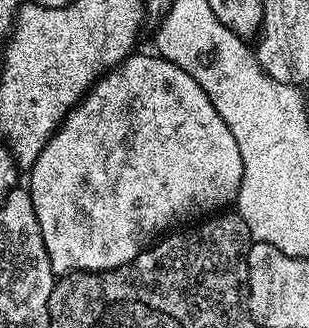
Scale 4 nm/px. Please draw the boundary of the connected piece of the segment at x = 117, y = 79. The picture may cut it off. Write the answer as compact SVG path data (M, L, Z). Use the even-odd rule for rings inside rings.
M132 54L121 61L116 68L112 68L110 72L103 73L91 87L90 92L71 109L71 113L65 117L58 130L48 138L41 154L37 154L37 162L33 162L33 166L29 169L29 176L31 176L29 191L33 198L33 210L37 210L41 238L45 242L45 250L49 254L51 268L57 274L104 272L110 268L127 264L133 258L137 258L137 254L141 254L146 248L151 247L153 241L162 237L168 230L174 229L192 218L218 213L220 210L226 209L223 208L226 204L234 205L238 201L243 177L243 163L241 162L241 150L237 150L237 142L233 139L229 126L225 126L225 121L221 119L221 114L217 114L213 102L209 102L209 94L205 94L205 90L201 90L201 86L197 86L197 82L193 82L193 78L189 78L189 74L185 74L185 70L181 70L181 66L173 66L173 62L169 62L161 55L150 55Z

